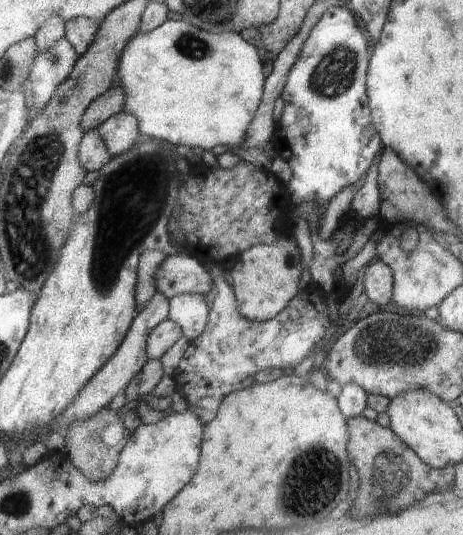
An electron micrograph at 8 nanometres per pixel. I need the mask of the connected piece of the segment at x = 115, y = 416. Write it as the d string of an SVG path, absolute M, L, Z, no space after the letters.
M104 407L102 411L94 413L88 419L80 419L72 423L71 427L65 430L65 434L67 436L66 452L76 467L80 467L84 475L88 475L90 479L104 481L119 466L121 454L131 442L133 432L125 423L123 411Z

